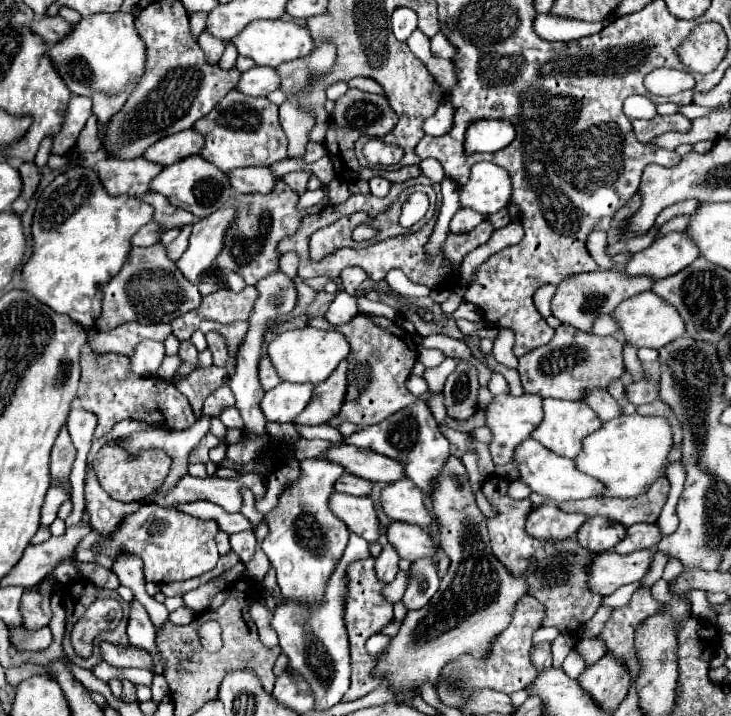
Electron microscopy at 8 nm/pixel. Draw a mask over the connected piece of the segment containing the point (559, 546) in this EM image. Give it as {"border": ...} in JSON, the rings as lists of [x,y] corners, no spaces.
{"border":[[[489,477],[483,483],[483,495],[497,511],[495,517],[487,519],[491,549],[495,557],[513,573],[523,575],[529,583],[529,593],[547,607],[543,625],[555,625],[563,633],[575,633],[585,621],[589,621],[601,605],[601,597],[587,589],[587,567],[593,553],[579,547],[577,539],[571,537],[561,543],[537,541],[525,533],[525,523],[532,511],[531,501],[515,501],[507,495],[509,481],[501,477]]]}

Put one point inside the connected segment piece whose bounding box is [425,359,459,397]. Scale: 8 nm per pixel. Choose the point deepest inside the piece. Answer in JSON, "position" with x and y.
{"position":[435,378]}

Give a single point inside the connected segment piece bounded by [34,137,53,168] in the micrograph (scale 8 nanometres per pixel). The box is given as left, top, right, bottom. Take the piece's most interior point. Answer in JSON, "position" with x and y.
{"position":[43,153]}

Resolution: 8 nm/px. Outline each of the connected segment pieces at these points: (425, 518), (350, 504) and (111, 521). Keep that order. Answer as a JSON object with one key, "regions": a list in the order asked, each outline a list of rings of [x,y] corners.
{"regions":[[[[407,477],[389,483],[379,495],[379,505],[393,521],[405,521],[419,527],[427,527],[431,521],[431,515],[427,515],[427,509],[423,507],[419,487],[415,487]]],[[[331,493],[329,509],[337,515],[351,533],[375,543],[379,537],[379,521],[375,515],[375,505],[369,497],[353,497],[343,493]]],[[[87,467],[85,475],[85,511],[89,513],[89,521],[93,531],[99,531],[103,535],[111,535],[115,531],[115,525],[121,523],[125,515],[131,511],[137,511],[143,503],[141,501],[115,501],[111,499],[99,485],[95,471]]]]}

